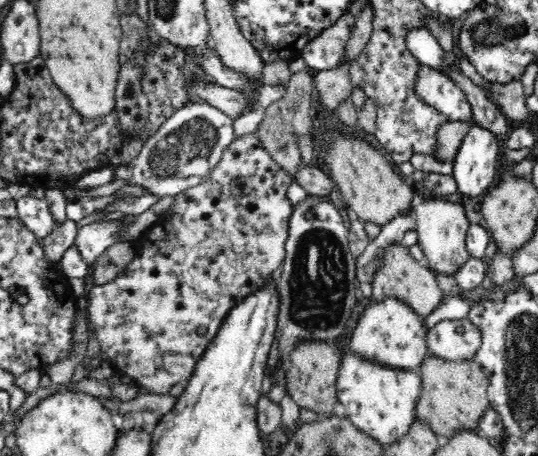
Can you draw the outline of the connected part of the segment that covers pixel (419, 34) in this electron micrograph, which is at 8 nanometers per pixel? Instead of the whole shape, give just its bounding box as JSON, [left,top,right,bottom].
[404,28,453,72]

